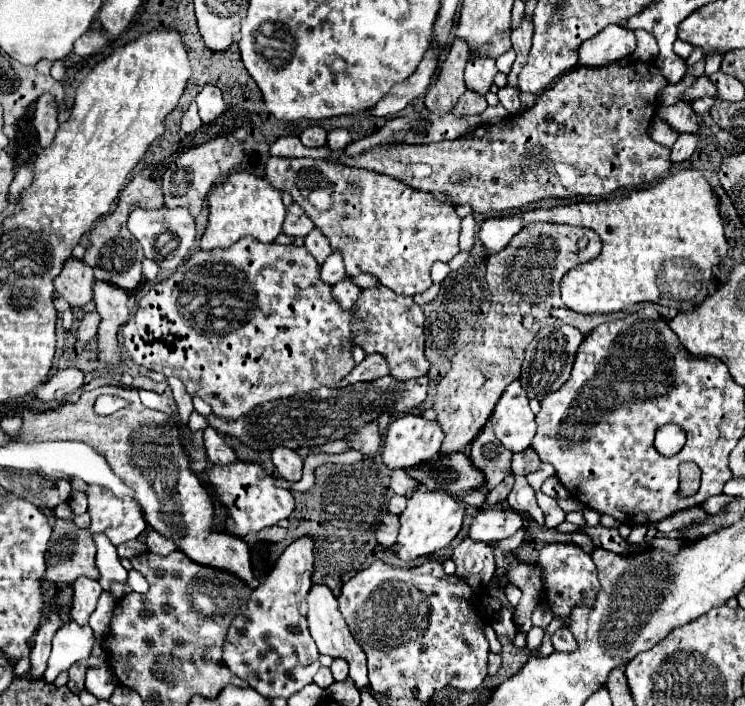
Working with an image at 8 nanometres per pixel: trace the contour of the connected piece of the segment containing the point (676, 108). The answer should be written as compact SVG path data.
M677 102L673 106L665 106L657 110L657 116L665 118L677 132L695 132L699 128L697 114L691 108L691 102Z

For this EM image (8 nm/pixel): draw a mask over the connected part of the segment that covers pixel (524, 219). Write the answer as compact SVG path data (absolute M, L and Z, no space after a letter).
M681 170L647 189L633 189L628 195L603 198L603 200L567 200L551 208L519 210L509 216L487 218L481 224L479 240L487 252L499 252L507 242L531 222L561 222L587 226L597 232L603 240L601 254L587 262L571 268L561 280L561 298L567 308L581 314L603 314L629 310L637 302L659 302L663 306L677 306L679 310L693 308L707 296L707 282L711 280L711 268L727 254L729 246L723 236L723 220L719 216L718 197L713 194L711 184L699 170Z

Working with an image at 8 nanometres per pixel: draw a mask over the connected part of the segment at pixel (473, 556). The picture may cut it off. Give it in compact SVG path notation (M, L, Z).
M463 538L461 544L453 550L451 558L457 564L455 574L471 580L473 586L485 586L495 574L495 560L491 548L485 542Z

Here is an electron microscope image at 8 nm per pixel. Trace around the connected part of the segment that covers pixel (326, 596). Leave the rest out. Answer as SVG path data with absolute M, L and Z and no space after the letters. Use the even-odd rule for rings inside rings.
M313 584L309 590L309 596L307 596L307 604L309 604L309 614L307 614L309 632L311 632L313 640L317 642L319 652L329 654L333 658L345 658L349 662L349 678L355 682L355 686L357 688L369 688L365 652L355 642L355 638L351 636L351 630L347 628L347 622L343 620L341 612L337 610L337 600L335 600L333 592L325 584Z

